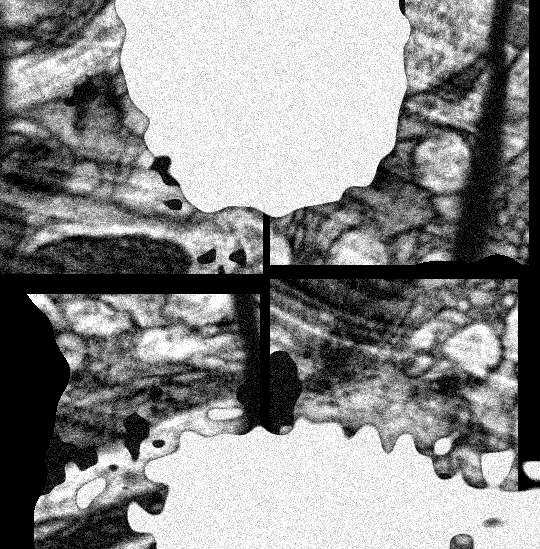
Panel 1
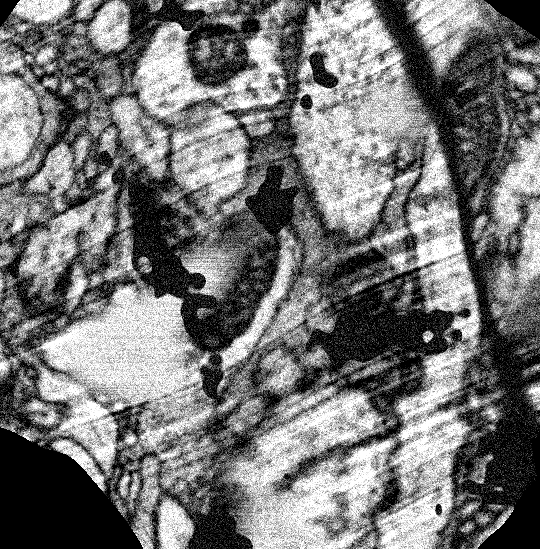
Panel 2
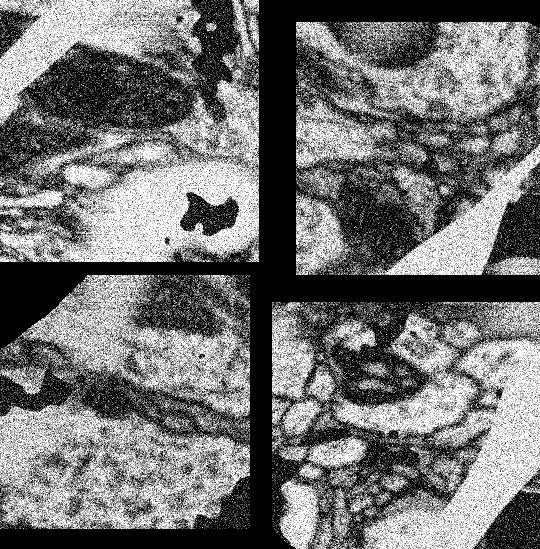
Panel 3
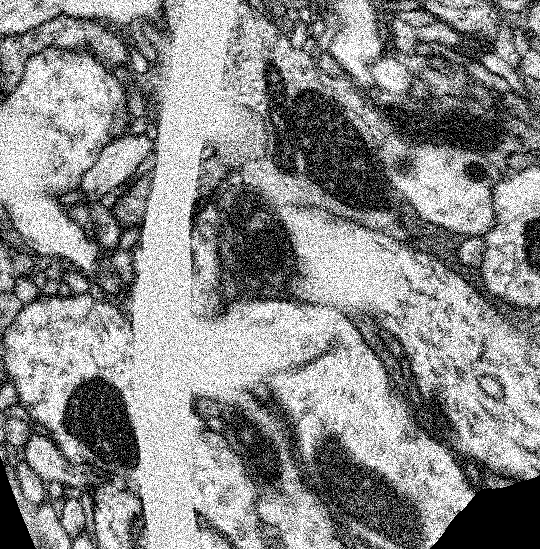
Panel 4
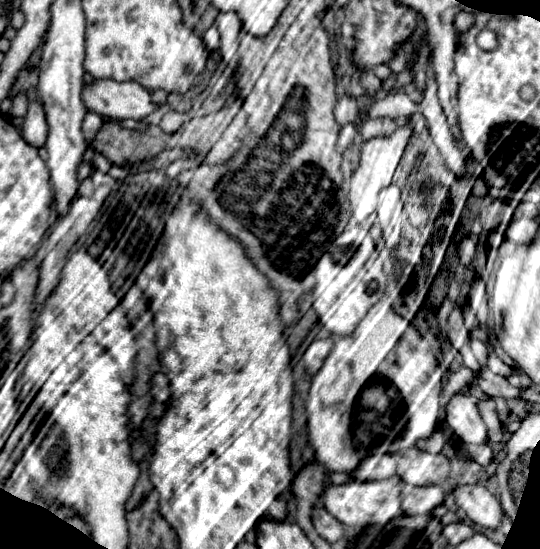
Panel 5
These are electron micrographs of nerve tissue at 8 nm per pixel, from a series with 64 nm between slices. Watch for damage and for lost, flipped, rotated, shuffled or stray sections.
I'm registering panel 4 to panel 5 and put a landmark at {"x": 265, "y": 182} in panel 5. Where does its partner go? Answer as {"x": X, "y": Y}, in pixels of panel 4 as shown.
{"x": 290, "y": 135}

